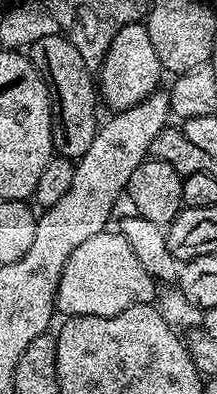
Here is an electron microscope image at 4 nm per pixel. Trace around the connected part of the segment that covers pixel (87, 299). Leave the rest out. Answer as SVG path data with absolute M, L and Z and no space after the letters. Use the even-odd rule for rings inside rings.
M105 230L94 234L94 238L86 238L86 242L66 258L56 291L56 312L64 318L122 314L122 310L130 310L130 306L152 304L156 288L157 281L144 269L142 262L138 262L130 242L126 242L119 231Z

